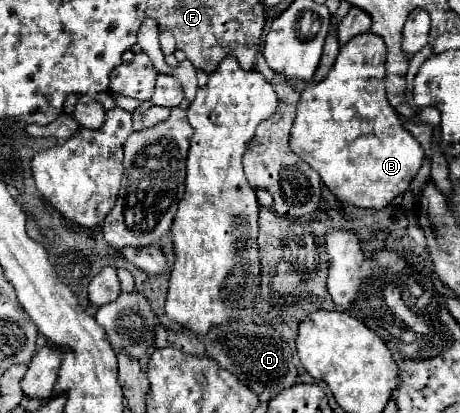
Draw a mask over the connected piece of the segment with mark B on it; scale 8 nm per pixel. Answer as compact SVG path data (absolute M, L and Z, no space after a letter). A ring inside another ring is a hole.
M366 32L342 44L334 66L322 82L310 82L298 102L290 132L290 148L306 160L342 202L358 208L384 208L410 188L424 150L402 126L384 90L386 44Z

